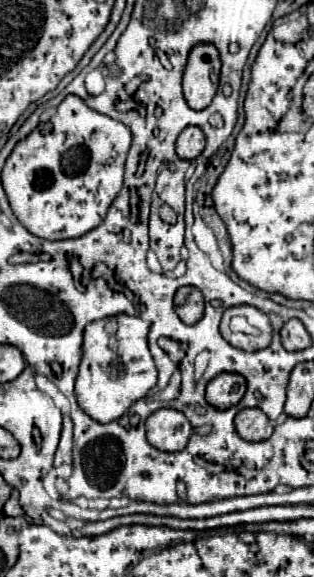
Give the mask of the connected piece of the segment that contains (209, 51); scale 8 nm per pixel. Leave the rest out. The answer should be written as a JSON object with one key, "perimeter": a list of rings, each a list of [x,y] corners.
{"perimeter":[[[197,43],[189,51],[185,75],[183,75],[183,95],[191,109],[205,109],[217,93],[219,87],[219,51],[213,43]]]}

